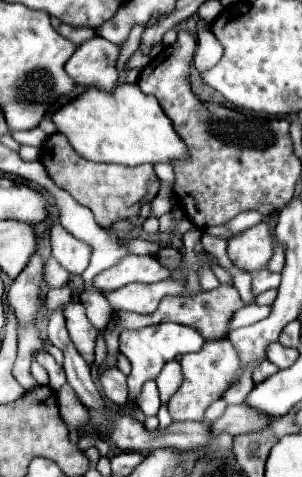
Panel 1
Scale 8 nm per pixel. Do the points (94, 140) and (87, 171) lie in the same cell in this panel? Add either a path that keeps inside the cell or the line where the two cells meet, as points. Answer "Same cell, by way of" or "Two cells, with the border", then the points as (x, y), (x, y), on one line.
Two cells, with the border (57, 132), (64, 134), (73, 150), (84, 159), (96, 163), (115, 163), (124, 167), (139, 167), (146, 163), (153, 165)

